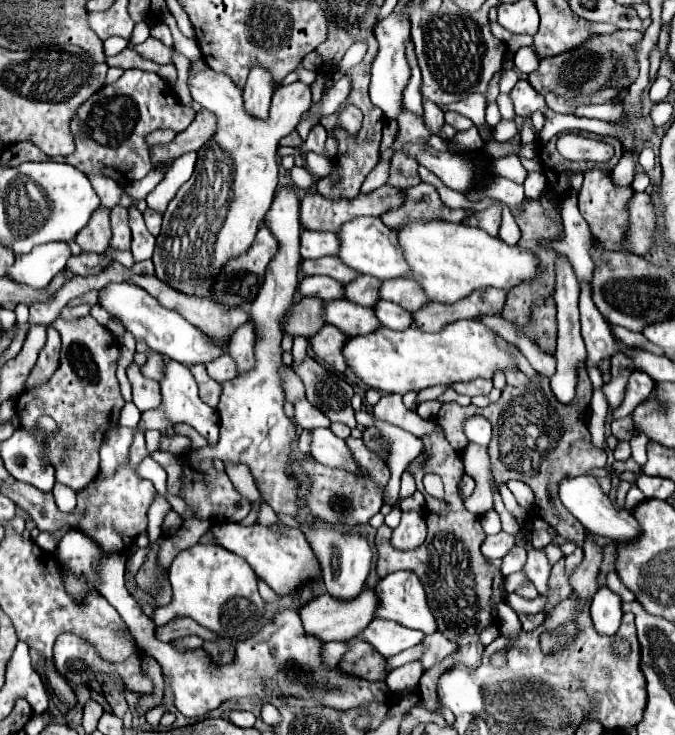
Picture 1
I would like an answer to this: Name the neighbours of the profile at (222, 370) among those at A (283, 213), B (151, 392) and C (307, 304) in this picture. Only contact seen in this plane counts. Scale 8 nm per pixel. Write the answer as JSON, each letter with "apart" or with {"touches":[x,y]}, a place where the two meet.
{"A":{"touches":[231,379]},"B":"apart","C":"apart"}

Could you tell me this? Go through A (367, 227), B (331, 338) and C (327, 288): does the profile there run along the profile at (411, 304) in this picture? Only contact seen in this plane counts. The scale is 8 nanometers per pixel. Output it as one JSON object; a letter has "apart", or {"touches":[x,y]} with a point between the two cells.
{"A":{"touches":[396,277]},"B":"apart","C":"apart"}

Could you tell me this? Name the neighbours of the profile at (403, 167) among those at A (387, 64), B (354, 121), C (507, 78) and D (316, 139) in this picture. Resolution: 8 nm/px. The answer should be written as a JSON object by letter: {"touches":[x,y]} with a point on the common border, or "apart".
{"A":"apart","B":"apart","C":"apart","D":"apart"}

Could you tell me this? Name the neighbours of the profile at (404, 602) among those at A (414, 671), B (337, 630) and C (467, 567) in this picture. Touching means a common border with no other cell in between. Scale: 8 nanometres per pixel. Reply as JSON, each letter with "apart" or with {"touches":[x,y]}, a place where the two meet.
{"A":"apart","B":{"touches":[377,602]},"C":{"touches":[424,590]}}

